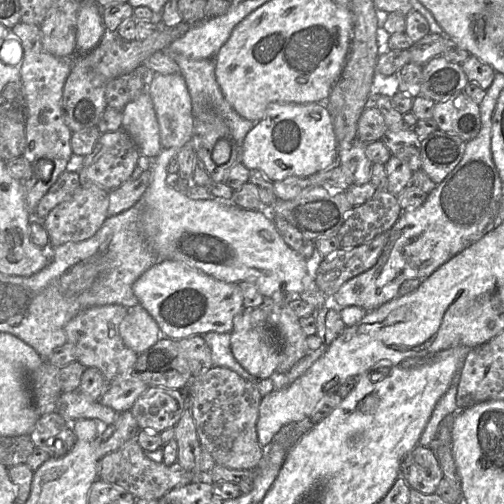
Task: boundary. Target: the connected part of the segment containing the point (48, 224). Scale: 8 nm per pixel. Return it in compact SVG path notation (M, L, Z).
M82 184L73 197L58 204L41 221L48 233L49 244L58 246L92 237L108 218L108 191L93 184Z

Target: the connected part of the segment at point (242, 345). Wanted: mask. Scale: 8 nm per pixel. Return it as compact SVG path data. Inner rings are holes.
M262 307L244 309L233 321L230 332L231 351L239 364L257 379L268 379L276 372L280 362L280 343L273 330L266 324Z

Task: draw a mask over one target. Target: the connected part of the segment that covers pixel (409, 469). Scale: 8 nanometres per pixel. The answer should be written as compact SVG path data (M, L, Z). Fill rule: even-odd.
M417 445L407 454L400 467L400 476L411 489L422 494L434 494L444 478L433 447Z

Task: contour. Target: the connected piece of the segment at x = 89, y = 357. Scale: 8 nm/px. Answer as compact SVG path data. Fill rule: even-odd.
M118 304L93 306L78 313L65 325L67 342L74 346L77 353L77 361L86 368L97 368L106 380L106 389L99 399L100 403L117 413L130 411L136 399L149 387L136 373L135 364L138 354L124 344L119 334L119 325L127 312L128 309L126 307Z

